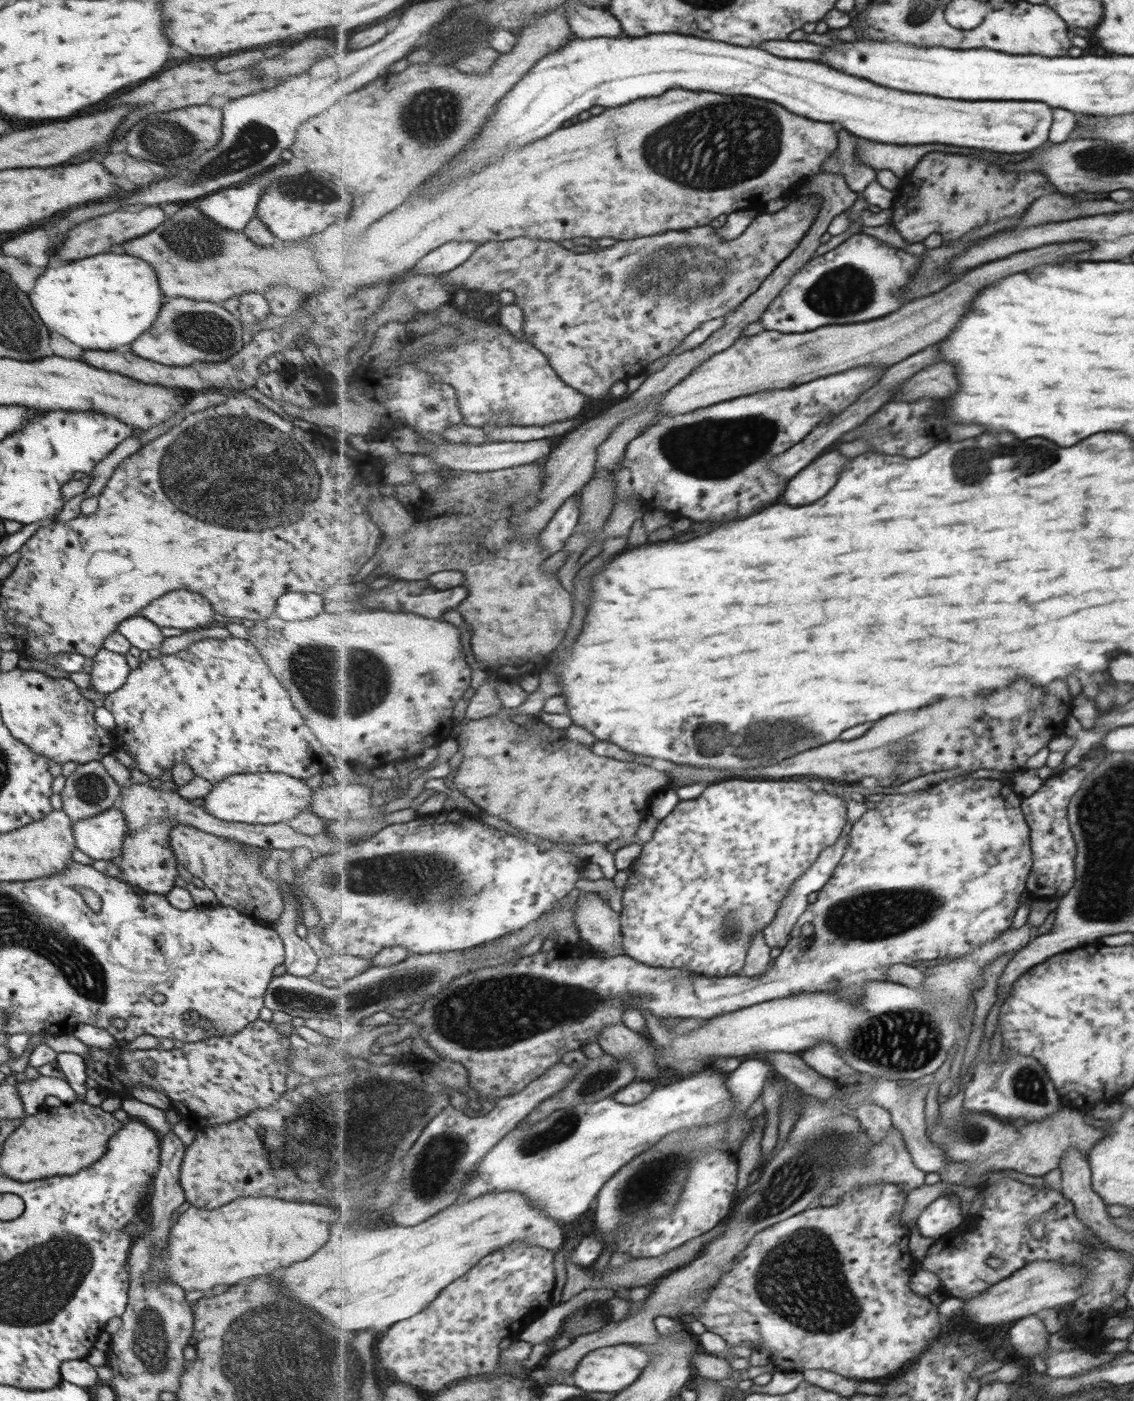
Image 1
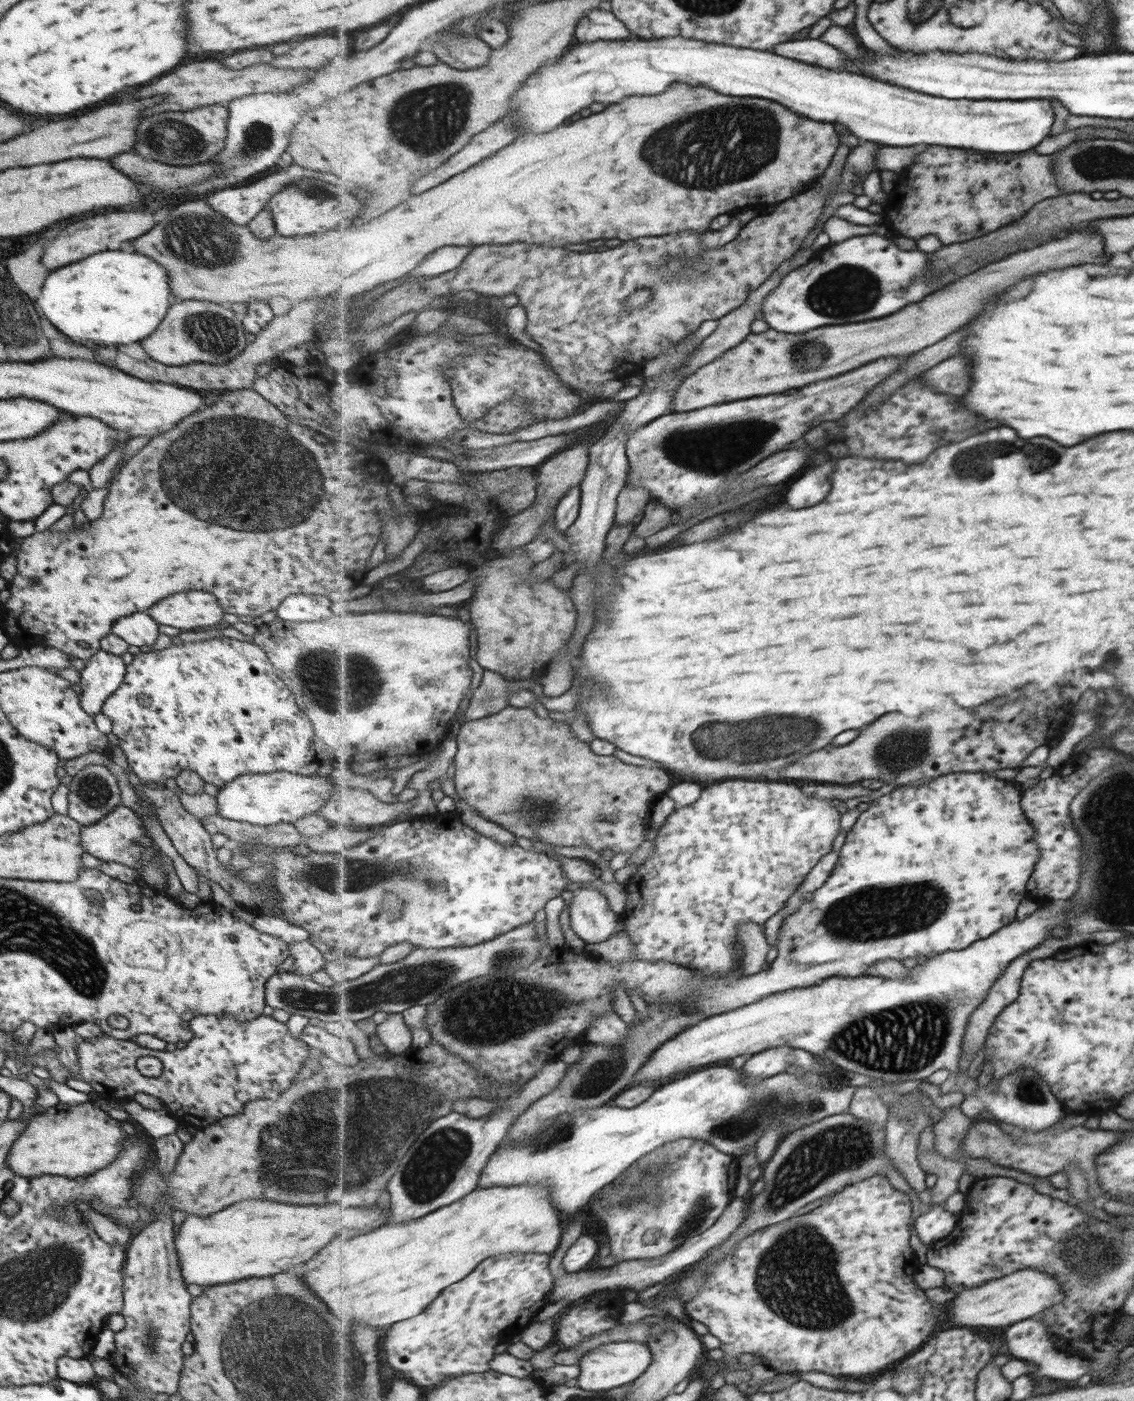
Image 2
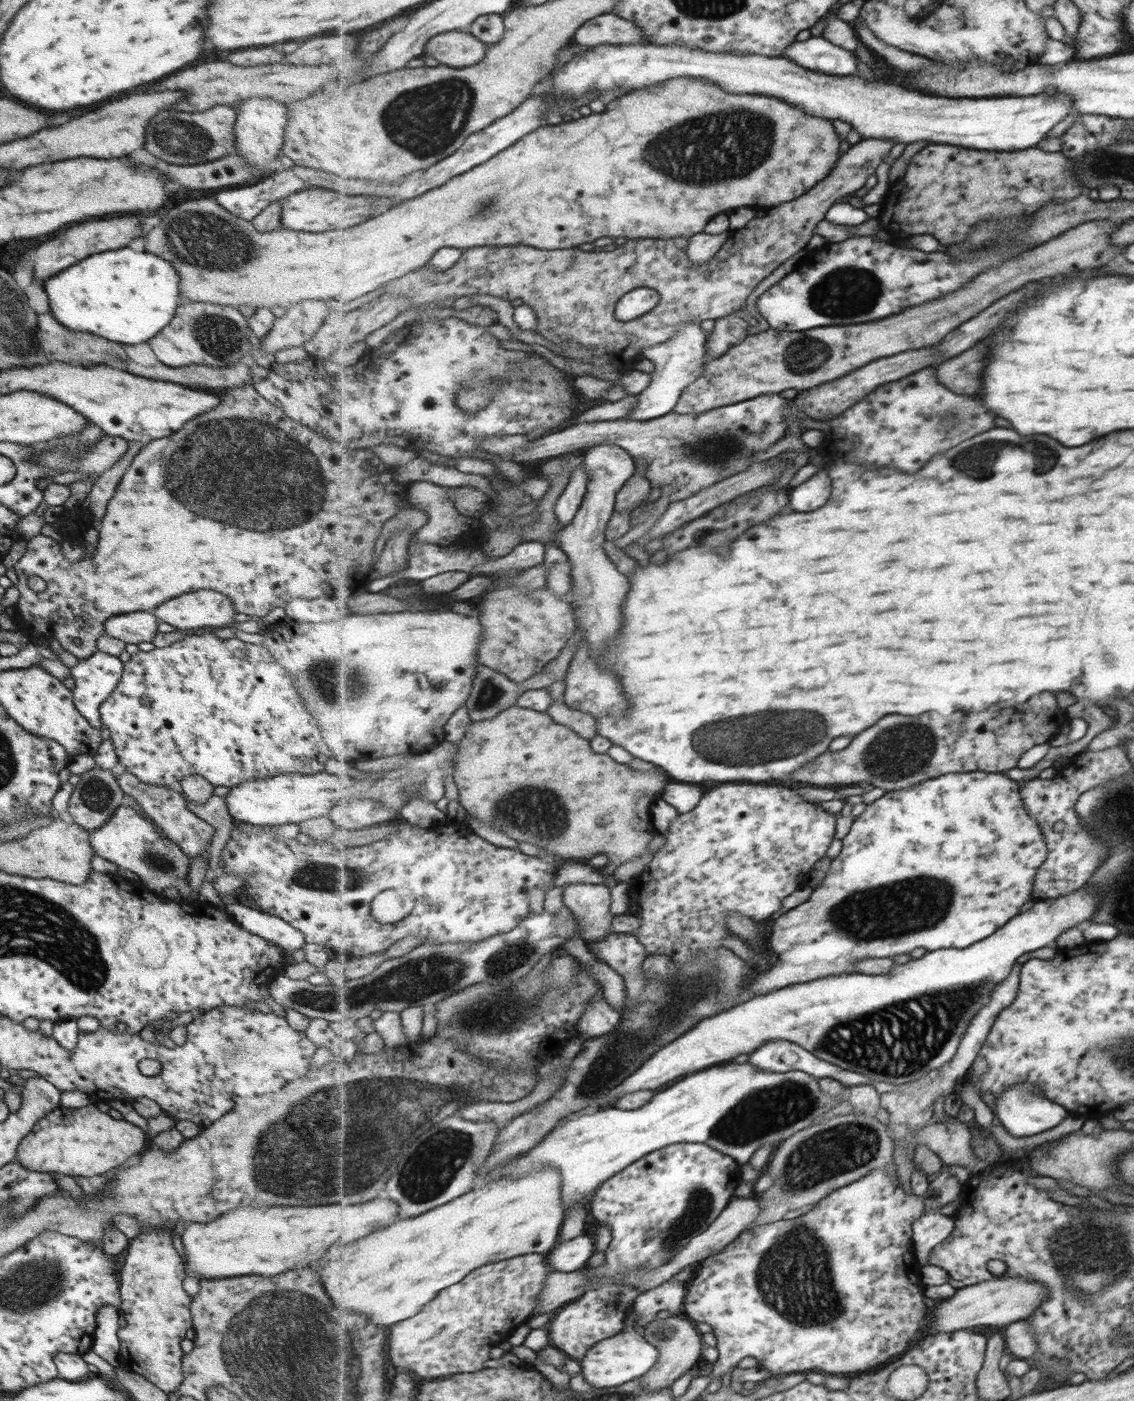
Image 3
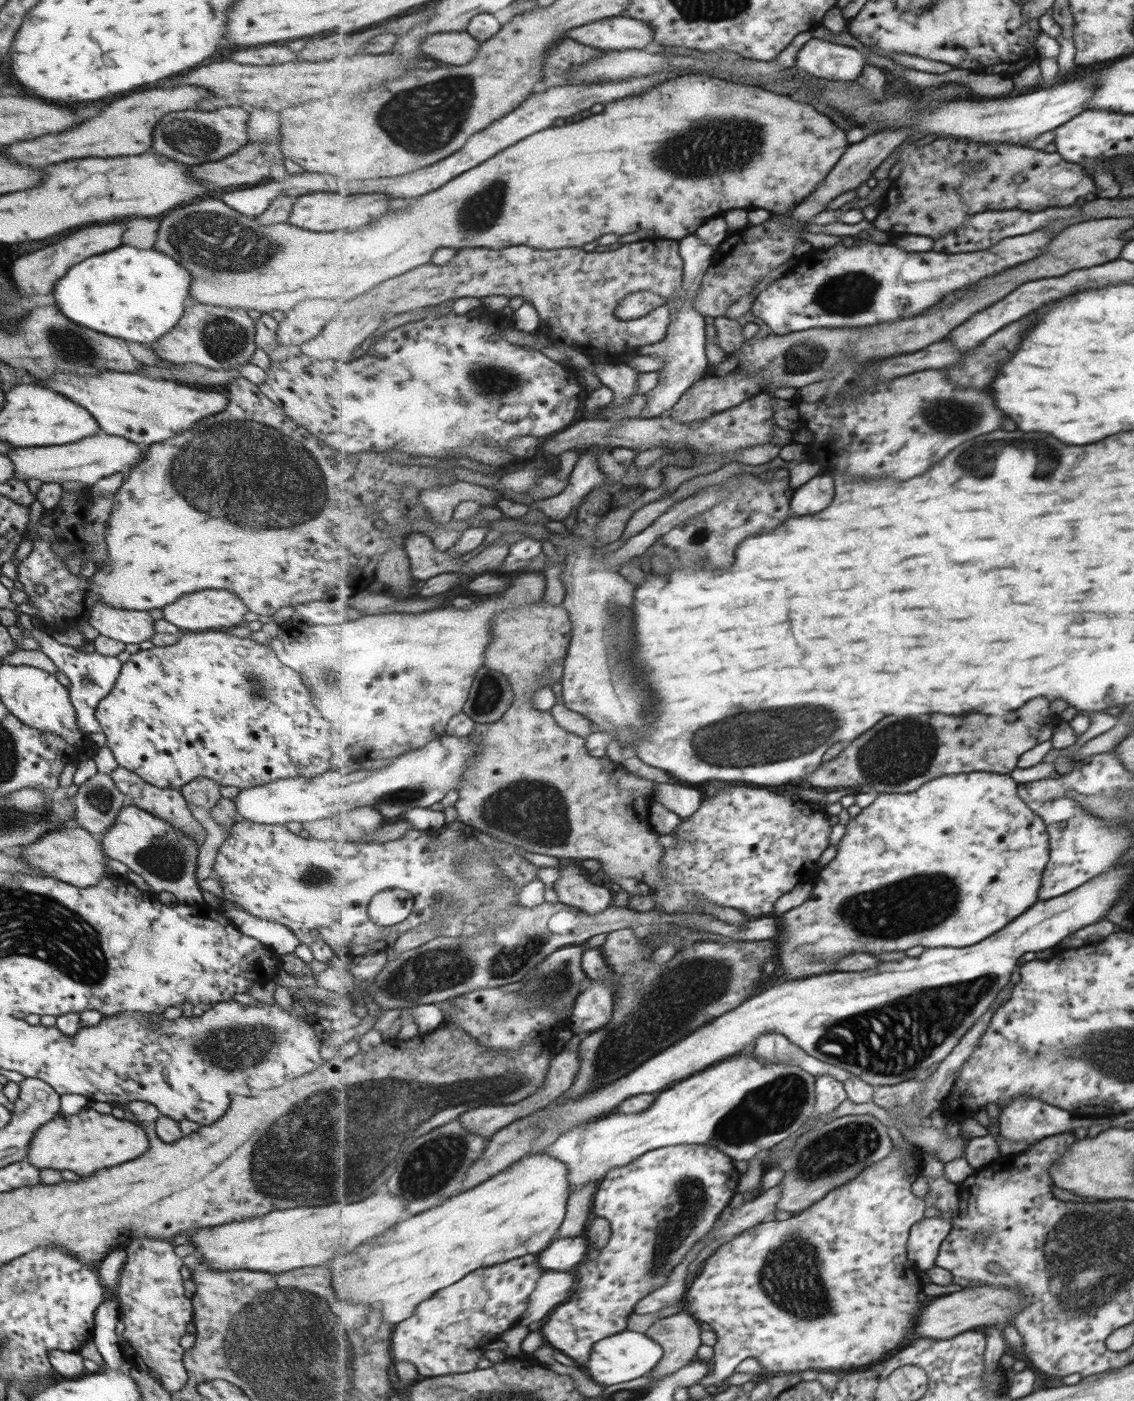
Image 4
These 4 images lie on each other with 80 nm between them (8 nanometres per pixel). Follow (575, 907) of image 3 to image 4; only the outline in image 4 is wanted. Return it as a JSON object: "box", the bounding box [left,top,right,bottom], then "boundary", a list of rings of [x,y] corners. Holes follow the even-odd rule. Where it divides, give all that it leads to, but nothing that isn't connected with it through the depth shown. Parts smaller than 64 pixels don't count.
{"box":[554,858,614,916],"boundary":[[[563,858],[559,869],[559,880],[555,882],[554,889],[563,904],[576,907],[582,912],[596,916],[609,911],[614,901],[614,892],[607,887],[596,886],[584,876],[584,869],[574,866],[572,860]]]}

